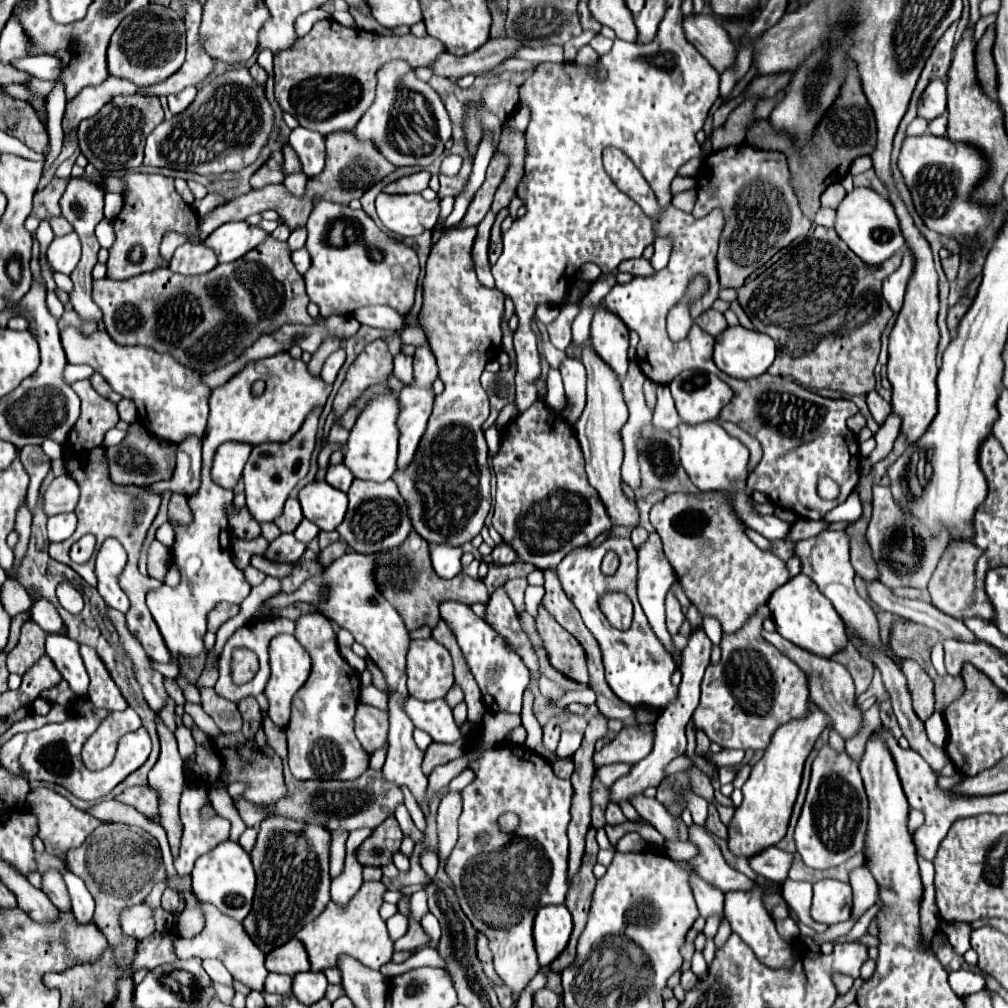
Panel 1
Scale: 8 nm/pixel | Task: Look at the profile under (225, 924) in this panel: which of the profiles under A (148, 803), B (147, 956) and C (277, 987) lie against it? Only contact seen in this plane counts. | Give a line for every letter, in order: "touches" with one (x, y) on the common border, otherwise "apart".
A: apart
B: touches (173, 948)
C: touches (264, 982)

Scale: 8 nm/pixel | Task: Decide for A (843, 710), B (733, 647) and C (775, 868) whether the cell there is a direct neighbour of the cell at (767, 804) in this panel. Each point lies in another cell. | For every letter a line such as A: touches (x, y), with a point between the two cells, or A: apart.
A: touches (822, 711)
B: touches (787, 723)
C: touches (762, 851)

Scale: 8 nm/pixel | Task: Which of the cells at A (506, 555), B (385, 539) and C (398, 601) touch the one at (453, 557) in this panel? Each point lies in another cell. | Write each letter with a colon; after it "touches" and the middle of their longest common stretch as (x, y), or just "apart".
A: apart
B: apart
C: touches (434, 569)

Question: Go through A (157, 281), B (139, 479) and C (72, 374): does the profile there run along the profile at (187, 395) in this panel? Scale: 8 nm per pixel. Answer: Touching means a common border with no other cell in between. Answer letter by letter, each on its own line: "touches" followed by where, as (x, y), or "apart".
A: touches (154, 350)
B: touches (156, 435)
C: touches (84, 363)

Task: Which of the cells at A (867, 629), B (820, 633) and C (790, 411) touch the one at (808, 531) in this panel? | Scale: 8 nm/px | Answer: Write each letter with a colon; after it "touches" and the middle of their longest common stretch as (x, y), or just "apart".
A: touches (811, 537)
B: apart
C: touches (810, 519)

